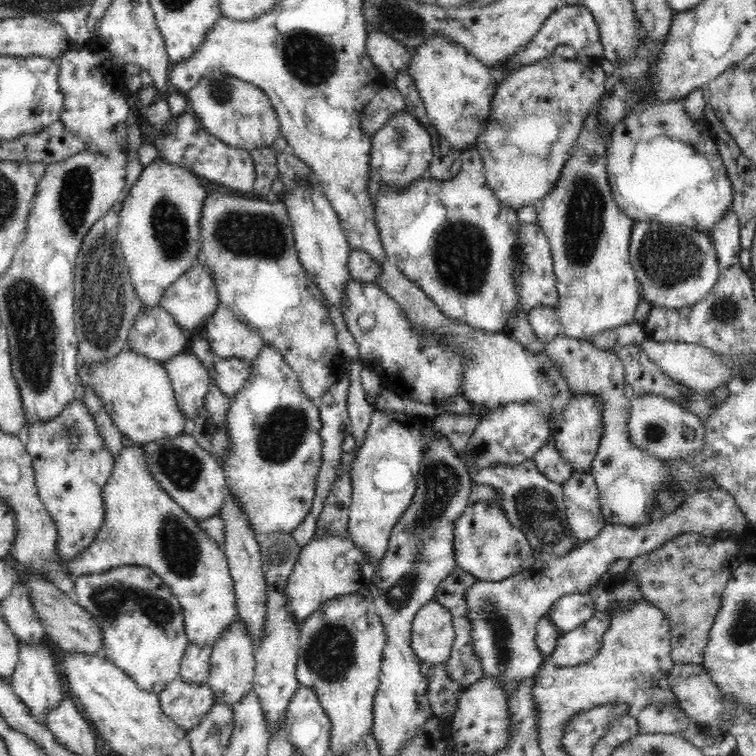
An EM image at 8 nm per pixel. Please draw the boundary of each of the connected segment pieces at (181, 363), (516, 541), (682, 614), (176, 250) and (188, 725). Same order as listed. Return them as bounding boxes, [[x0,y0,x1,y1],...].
[[163,352,210,420],[454,500,535,582],[629,533,740,664],[118,157,208,308],[159,679,214,732]]

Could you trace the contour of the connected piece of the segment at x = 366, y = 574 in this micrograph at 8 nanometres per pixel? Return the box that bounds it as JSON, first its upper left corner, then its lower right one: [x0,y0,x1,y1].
[285,534,379,625]

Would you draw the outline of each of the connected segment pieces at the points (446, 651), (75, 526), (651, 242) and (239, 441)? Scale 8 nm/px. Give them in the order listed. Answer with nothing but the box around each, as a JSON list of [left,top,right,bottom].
[[410,601,456,666],[23,398,114,562],[630,221,719,309],[221,345,322,535]]

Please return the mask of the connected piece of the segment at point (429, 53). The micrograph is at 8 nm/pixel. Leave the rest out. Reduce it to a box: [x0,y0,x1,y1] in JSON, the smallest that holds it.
[407,35,500,151]

